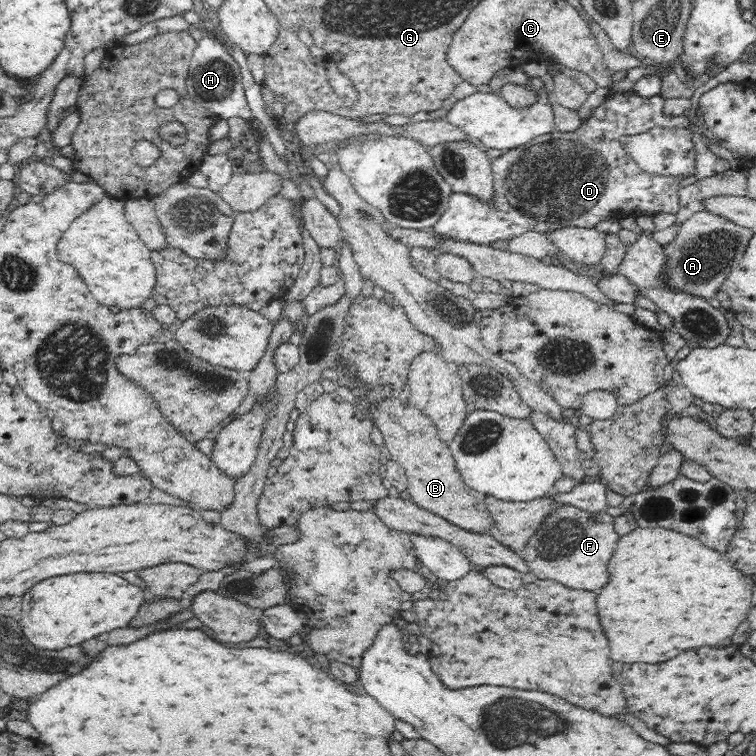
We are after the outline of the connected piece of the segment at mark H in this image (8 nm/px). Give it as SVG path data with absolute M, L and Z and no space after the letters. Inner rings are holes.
M213 36L202 37L193 50L193 58L189 66L189 76L186 81L188 96L200 107L211 110L220 119L252 117L240 76L239 65L234 61L230 51L221 40Z

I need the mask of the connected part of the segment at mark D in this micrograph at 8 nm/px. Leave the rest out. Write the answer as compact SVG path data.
M610 90L604 102L593 108L590 116L578 129L570 132L553 130L492 158L494 194L487 201L482 201L480 197L468 193L453 192L447 210L440 221L434 224L432 232L444 238L488 245L490 242L505 243L530 230L546 235L560 228L595 228L599 222L612 218L638 220L642 216L653 218L659 213L677 215L680 211L678 190L681 188L680 182L685 180L686 176L671 178L646 173L622 150L622 141L626 136L644 134L654 128L689 128L688 114L668 115L664 113L664 104L666 97L662 95L646 97L634 92L612 93Z

